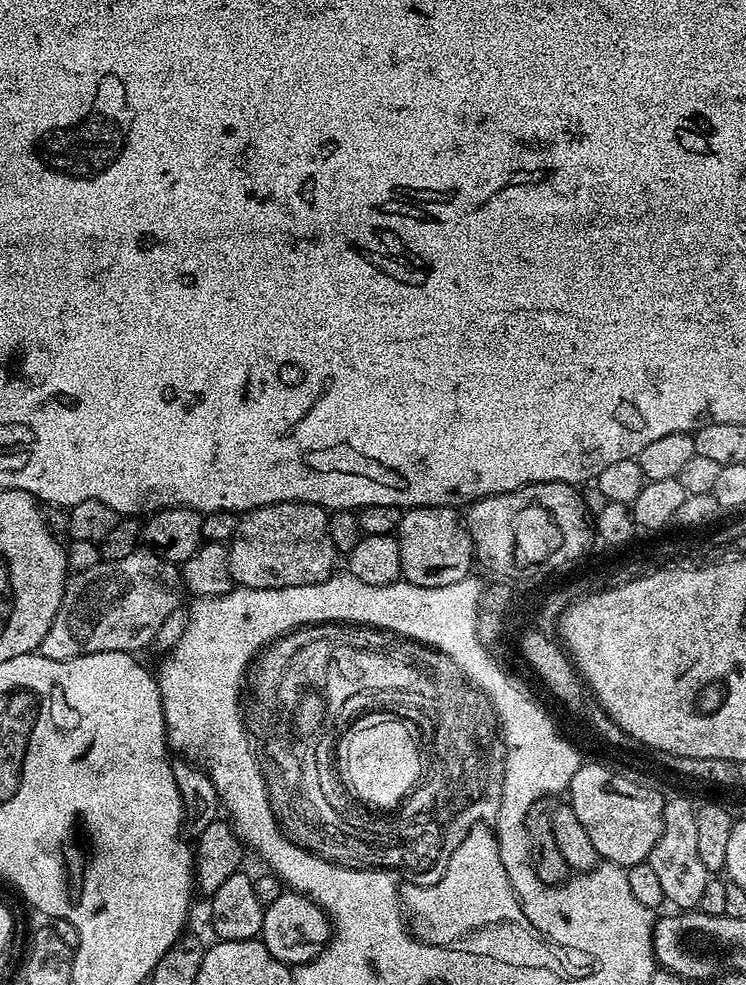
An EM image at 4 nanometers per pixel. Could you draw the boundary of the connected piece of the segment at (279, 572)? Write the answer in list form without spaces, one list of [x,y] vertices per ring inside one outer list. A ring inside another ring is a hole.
[[[271,504],[243,513],[227,545],[233,581],[245,588],[285,588],[327,580],[333,575],[335,568],[332,567],[338,559],[336,548],[328,536],[328,518],[329,513],[316,504]]]

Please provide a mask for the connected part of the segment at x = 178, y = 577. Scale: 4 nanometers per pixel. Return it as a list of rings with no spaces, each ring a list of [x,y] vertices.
[[[132,550],[128,556],[113,563],[105,576],[92,580],[85,586],[84,592],[61,604],[60,613],[54,618],[44,641],[40,643],[39,655],[51,660],[71,660],[78,656],[89,656],[99,652],[139,653],[139,648],[151,645],[159,634],[159,628],[171,612],[181,607],[182,572],[175,564],[165,560],[155,551],[138,552]]]

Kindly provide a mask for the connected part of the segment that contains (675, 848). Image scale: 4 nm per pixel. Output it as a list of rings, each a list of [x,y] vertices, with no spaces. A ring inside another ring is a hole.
[[[676,796],[665,799],[662,810],[662,834],[658,842],[654,842],[654,850],[650,850],[646,863],[654,866],[654,870],[662,886],[662,894],[665,901],[676,910],[692,910],[699,905],[702,898],[702,890],[706,890],[706,882],[710,879],[710,874],[706,870],[706,865],[702,863],[702,857],[698,855],[698,833],[696,821],[697,805],[691,804],[684,796]]]

